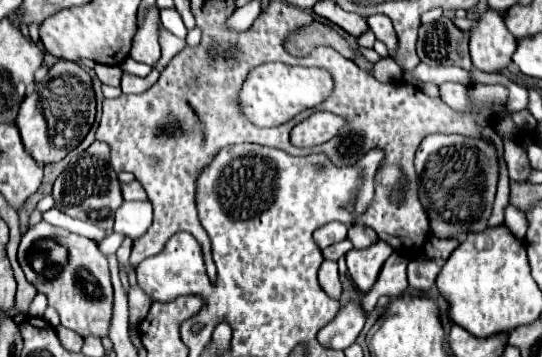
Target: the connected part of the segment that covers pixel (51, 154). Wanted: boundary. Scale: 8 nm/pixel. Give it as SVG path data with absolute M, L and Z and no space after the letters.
M59 60L43 82L35 84L35 90L21 102L19 114L17 114L17 128L21 130L21 140L25 150L39 162L39 164L51 164L61 160L65 154L69 154L75 146L81 144L81 140L87 136L91 124L95 120L95 92L93 92L93 80L85 72L85 68L77 62Z

